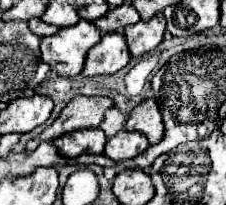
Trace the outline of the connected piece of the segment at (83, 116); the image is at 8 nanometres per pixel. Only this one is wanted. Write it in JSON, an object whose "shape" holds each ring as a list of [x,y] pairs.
{"shape":[[[78,96],[72,98],[66,108],[60,112],[60,116],[34,140],[26,144],[26,150],[34,150],[40,142],[52,142],[64,134],[76,132],[76,130],[86,130],[86,128],[98,128],[104,112],[112,106],[114,102],[110,98],[102,96]]]}

